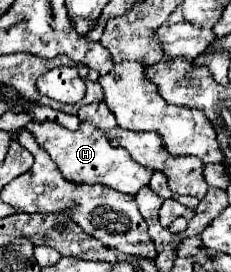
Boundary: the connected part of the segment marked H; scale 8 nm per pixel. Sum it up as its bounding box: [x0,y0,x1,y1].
[26,121,154,195]

